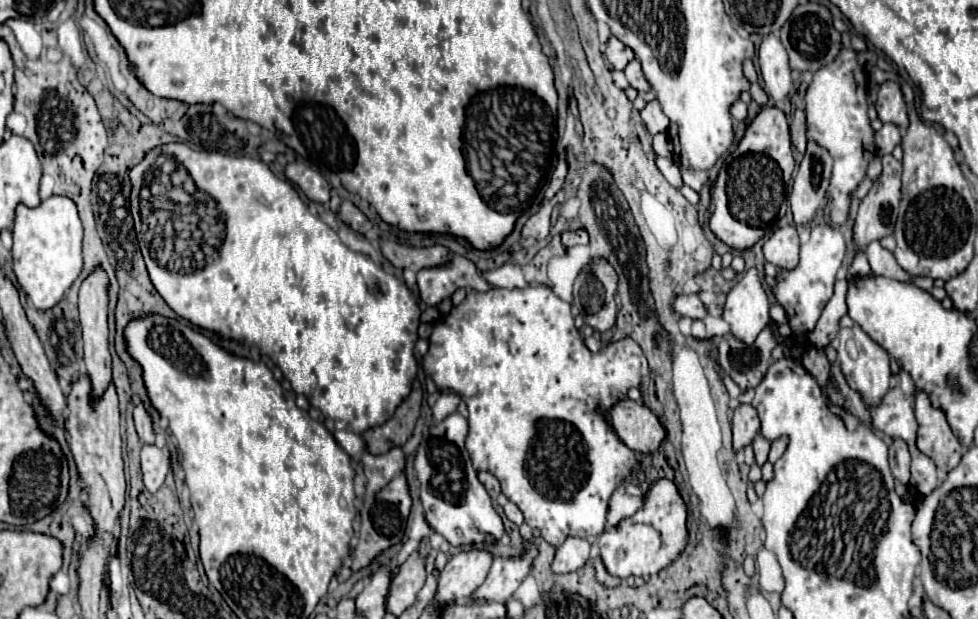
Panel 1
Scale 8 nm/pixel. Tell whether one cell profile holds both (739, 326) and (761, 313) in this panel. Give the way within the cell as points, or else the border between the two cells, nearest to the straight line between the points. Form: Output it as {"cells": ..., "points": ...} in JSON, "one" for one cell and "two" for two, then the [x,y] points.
{"cells":"one","points":[[752,313]]}

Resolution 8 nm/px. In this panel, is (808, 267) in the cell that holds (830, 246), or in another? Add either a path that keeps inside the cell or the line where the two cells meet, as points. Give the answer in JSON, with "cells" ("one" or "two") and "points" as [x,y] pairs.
{"cells":"one","points":[[816,256]]}

